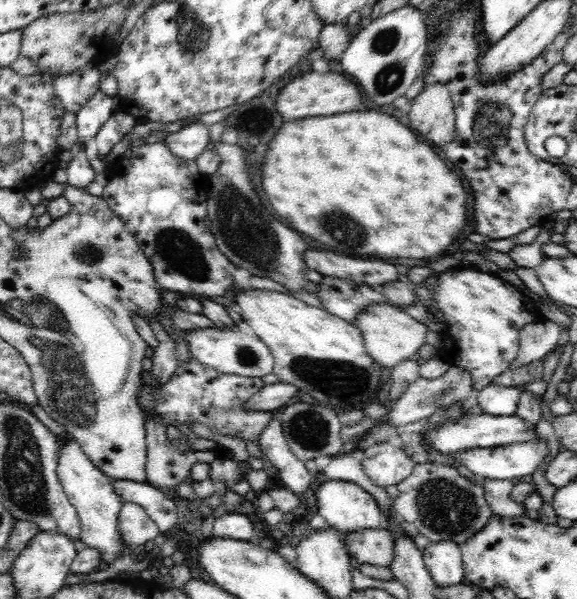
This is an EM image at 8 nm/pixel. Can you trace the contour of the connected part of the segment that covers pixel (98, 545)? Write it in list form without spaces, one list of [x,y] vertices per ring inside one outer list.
[[[68,436],[59,437],[59,453],[56,474],[58,482],[74,506],[81,523],[80,537],[85,546],[97,549],[102,556],[102,562],[112,563],[121,555],[122,542],[116,530],[116,517],[121,511],[122,501],[114,492],[108,478],[99,471],[83,453],[83,450]]]

